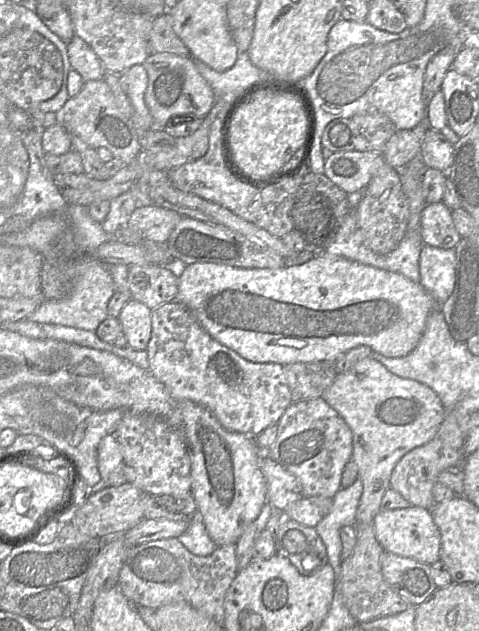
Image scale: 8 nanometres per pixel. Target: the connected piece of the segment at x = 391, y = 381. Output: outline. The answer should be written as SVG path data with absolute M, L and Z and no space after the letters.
M372 357L364 358L346 372L337 374L322 398L339 413L353 435L352 460L358 467L358 478L363 484L363 493L356 513L356 524L373 523L376 515L382 510L382 498L390 488L390 478L396 464L405 454L434 438L447 412L438 395L430 387L391 373Z

